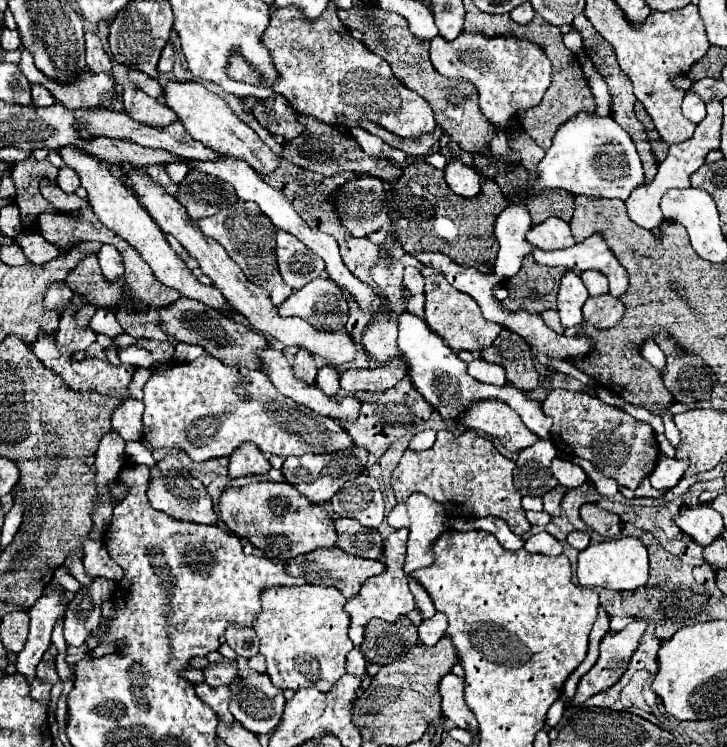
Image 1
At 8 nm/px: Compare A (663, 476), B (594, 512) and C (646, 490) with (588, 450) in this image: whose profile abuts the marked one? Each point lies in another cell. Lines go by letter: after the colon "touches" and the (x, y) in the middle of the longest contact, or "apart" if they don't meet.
A: touches (654, 467)
B: apart
C: touches (637, 486)

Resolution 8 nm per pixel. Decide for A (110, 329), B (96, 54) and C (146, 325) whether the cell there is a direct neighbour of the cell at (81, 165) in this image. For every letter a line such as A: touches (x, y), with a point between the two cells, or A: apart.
A: apart
B: apart
C: touches (152, 271)

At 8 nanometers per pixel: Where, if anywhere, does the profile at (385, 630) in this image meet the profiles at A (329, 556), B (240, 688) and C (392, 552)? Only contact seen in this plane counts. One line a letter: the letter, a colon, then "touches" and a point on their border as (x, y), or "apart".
A: apart
B: apart
C: touches (379, 619)

